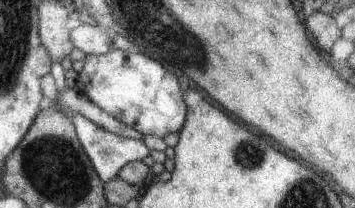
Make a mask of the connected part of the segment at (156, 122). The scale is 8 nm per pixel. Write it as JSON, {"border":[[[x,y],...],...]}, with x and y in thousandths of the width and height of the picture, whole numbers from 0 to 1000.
{"border":[[[318,236],[304,260],[245,264],[225,346],[220,418],[287,529],[361,606],[459,663],[507,630],[527,582],[530,505],[501,375],[434,279],[383,236]]]}

